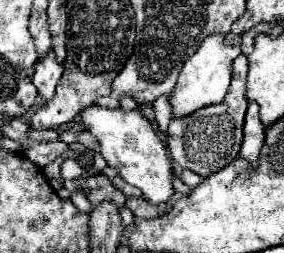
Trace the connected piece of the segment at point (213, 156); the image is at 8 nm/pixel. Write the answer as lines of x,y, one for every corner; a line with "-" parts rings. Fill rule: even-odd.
239,55
233,61
233,79
231,79
225,103
203,107
201,111
195,111
193,115
189,115
189,119
171,121
167,131
167,149
171,153
171,159
179,167
189,169
201,177
207,177
237,159
241,149
241,139
243,139
245,111
247,111
245,79
247,79
247,57

